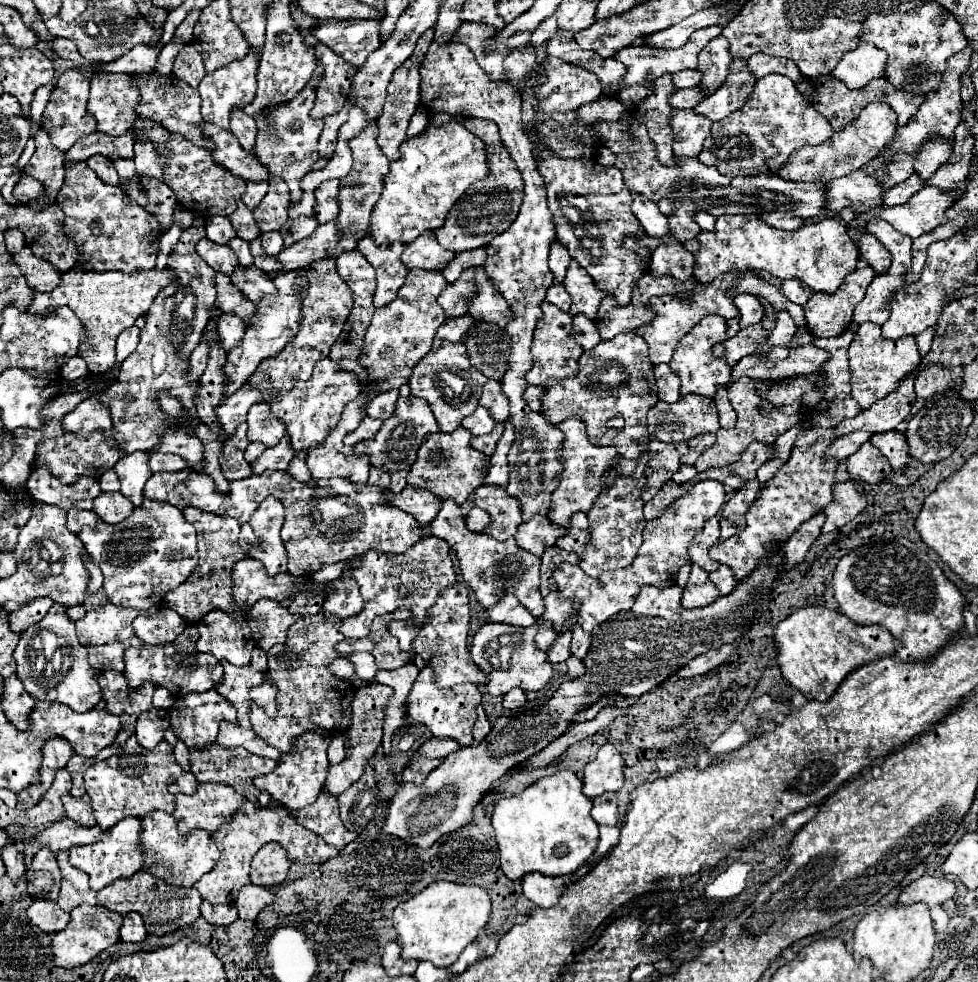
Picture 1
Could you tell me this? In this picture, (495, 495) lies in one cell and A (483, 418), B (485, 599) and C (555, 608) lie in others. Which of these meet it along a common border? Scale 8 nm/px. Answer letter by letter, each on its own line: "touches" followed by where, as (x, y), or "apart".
A: apart
B: touches (496, 538)
C: apart

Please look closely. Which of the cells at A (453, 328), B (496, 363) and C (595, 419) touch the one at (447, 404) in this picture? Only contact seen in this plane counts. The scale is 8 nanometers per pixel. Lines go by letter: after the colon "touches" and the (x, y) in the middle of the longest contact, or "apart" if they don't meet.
A: touches (444, 342)
B: touches (471, 363)
C: apart

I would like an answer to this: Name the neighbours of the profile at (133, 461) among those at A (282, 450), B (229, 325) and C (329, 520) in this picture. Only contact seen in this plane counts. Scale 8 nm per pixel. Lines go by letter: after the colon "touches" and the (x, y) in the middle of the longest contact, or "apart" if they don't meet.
A: apart
B: apart
C: touches (143, 487)

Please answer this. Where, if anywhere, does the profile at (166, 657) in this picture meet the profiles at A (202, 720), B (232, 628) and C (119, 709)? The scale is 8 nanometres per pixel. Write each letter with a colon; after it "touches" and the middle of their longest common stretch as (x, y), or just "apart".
A: touches (195, 692)
B: touches (200, 650)
C: touches (138, 684)

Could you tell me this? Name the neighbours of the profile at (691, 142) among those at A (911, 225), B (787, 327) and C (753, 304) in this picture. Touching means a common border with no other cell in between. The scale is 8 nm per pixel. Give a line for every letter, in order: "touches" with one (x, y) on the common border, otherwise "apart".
A: apart
B: apart
C: apart

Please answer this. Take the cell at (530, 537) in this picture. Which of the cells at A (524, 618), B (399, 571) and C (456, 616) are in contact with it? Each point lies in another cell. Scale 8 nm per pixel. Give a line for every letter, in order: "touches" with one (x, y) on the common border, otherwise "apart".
A: apart
B: apart
C: apart

